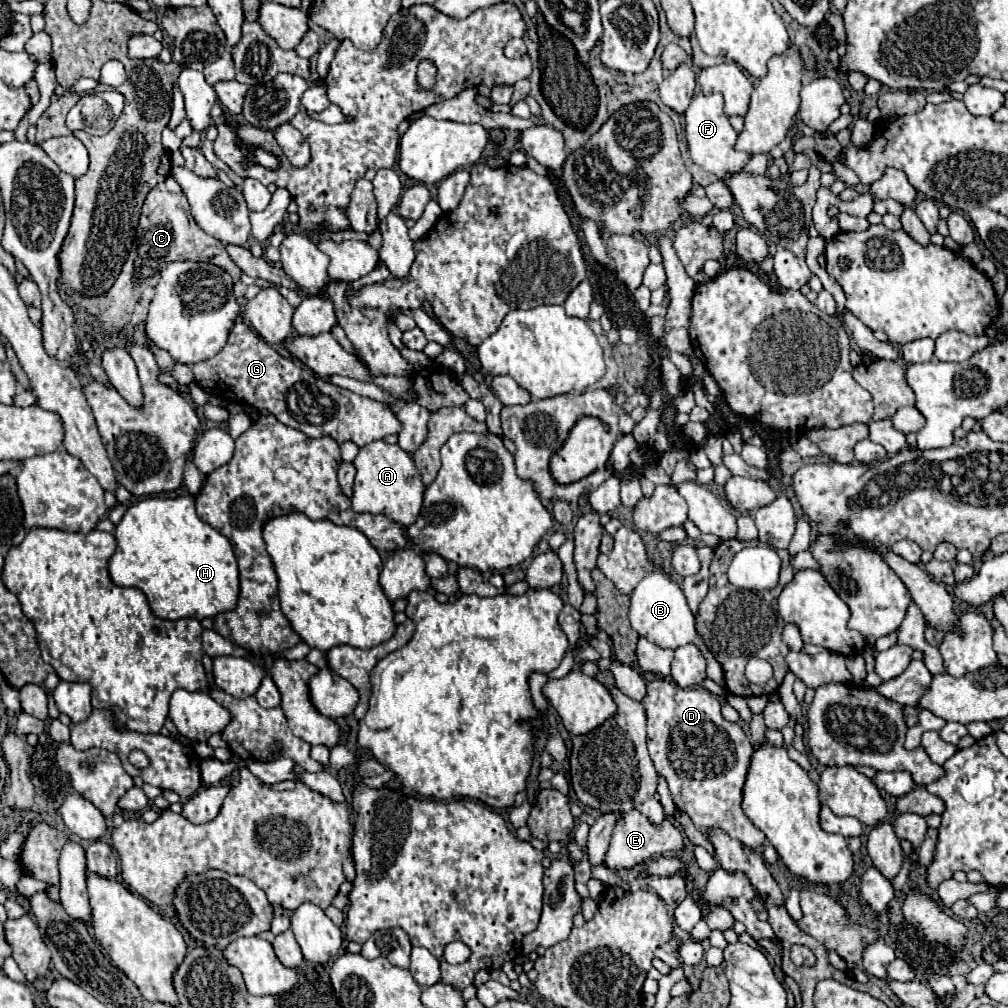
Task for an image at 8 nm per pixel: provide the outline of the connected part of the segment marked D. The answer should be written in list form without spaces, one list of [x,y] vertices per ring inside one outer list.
[[[654,676],[646,682],[646,696],[642,698],[646,716],[648,716],[648,752],[656,766],[656,772],[668,782],[672,800],[680,812],[686,812],[694,826],[708,838],[710,830],[724,830],[730,838],[736,838],[750,850],[764,846],[766,836],[744,816],[742,812],[742,786],[752,754],[752,744],[744,730],[738,724],[732,724],[722,718],[720,702],[714,694],[704,688],[680,688],[668,678]]]

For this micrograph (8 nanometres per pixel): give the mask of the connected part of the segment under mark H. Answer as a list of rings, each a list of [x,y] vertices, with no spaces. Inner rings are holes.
[[[194,496],[142,498],[126,510],[114,536],[118,546],[108,560],[110,578],[116,586],[142,590],[154,616],[202,620],[236,608],[240,590],[232,544],[196,516]]]

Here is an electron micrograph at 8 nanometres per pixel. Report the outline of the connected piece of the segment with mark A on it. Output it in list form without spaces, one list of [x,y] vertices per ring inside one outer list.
[[[376,440],[360,448],[354,466],[356,466],[356,478],[354,478],[352,510],[356,510],[358,514],[384,514],[404,528],[416,522],[422,508],[424,484],[420,478],[420,470],[416,468],[408,452],[400,450],[398,444],[386,444],[384,440]]]

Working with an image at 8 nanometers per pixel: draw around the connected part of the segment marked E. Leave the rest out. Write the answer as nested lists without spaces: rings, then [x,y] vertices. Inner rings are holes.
[[[632,810],[616,822],[616,830],[612,830],[610,846],[606,852],[606,866],[612,870],[630,870],[634,866],[640,866],[642,862],[650,860],[654,854],[666,854],[666,852],[678,852],[682,848],[682,834],[676,826],[672,826],[670,820],[664,820],[660,828],[652,826],[638,810]]]

